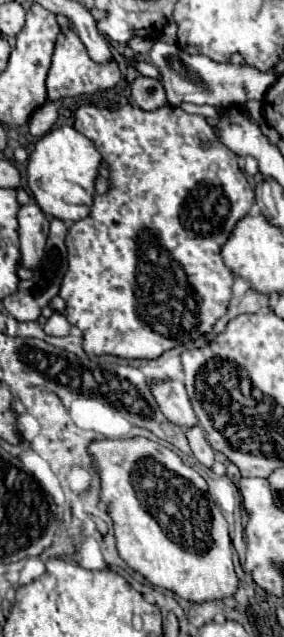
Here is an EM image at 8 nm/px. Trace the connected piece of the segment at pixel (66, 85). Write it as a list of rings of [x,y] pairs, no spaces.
[[[73,26],[59,32],[59,38],[55,42],[55,52],[53,52],[53,64],[51,64],[51,70],[47,74],[47,100],[93,94],[97,90],[113,88],[113,86],[117,86],[119,78],[121,78],[119,64],[115,60],[103,62],[103,64],[91,60],[85,44],[81,42],[81,38],[79,38],[79,34],[75,32]]]

